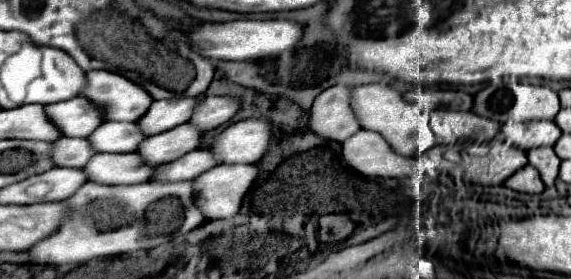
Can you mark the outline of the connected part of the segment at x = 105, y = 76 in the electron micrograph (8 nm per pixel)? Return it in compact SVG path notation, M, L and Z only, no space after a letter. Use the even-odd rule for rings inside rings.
M91 70L85 80L79 96L101 108L105 122L137 122L153 102L141 86L115 72Z

